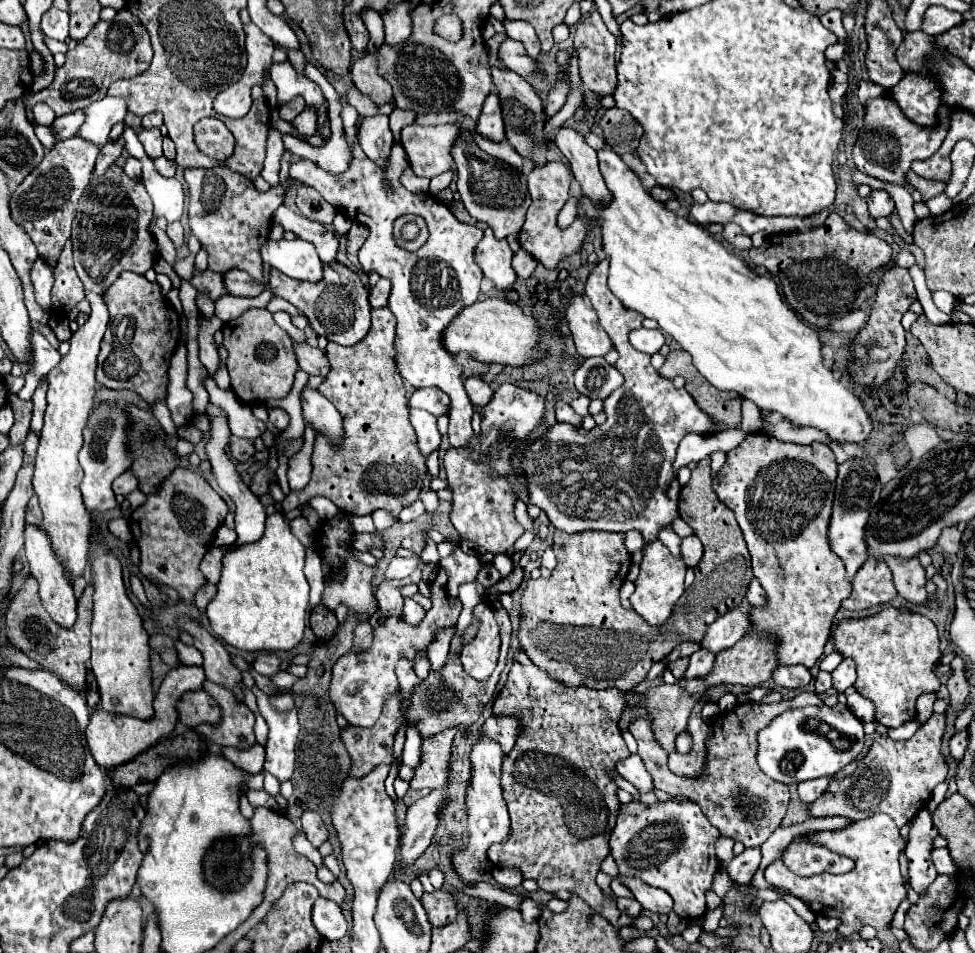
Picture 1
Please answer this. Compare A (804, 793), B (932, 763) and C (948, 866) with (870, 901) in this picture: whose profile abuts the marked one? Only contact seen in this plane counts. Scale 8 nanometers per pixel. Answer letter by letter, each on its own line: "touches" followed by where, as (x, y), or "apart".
A: apart
B: touches (884, 813)
C: apart

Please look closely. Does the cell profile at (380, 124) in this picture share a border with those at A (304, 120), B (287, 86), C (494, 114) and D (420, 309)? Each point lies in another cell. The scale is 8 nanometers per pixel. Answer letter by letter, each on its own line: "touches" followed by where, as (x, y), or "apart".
A: apart
B: apart
C: apart
D: touches (371, 159)

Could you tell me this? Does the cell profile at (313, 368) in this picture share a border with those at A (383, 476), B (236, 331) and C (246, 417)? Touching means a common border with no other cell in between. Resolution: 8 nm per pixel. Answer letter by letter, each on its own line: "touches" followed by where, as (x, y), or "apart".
A: touches (329, 363)
B: touches (295, 355)
C: apart

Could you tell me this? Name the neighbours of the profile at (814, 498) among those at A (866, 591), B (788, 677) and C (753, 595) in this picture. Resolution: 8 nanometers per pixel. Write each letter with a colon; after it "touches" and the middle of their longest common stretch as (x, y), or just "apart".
A: touches (846, 596)
B: touches (795, 664)
C: touches (764, 591)

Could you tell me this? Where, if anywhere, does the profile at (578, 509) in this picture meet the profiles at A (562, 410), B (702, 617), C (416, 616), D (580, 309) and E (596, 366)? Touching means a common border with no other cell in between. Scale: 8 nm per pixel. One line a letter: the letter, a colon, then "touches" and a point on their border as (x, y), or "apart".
A: touches (569, 423)
B: touches (570, 533)
C: apart
D: touches (602, 327)
E: touches (622, 382)

